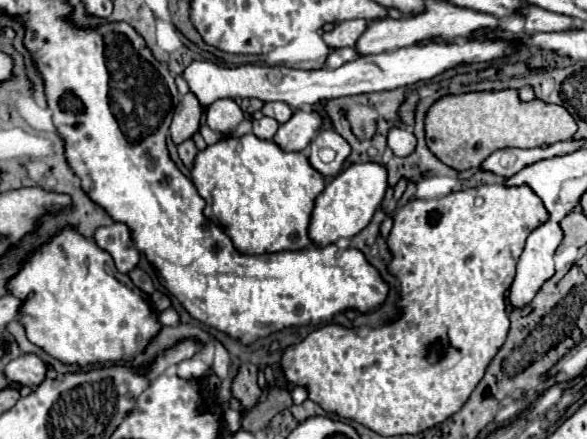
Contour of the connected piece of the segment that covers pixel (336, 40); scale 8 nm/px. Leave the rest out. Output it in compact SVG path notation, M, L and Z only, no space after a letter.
M350 19L350 21L342 21L334 27L334 31L324 33L322 39L328 47L332 49L342 49L342 47L354 47L358 37L366 31L368 21L364 19Z

